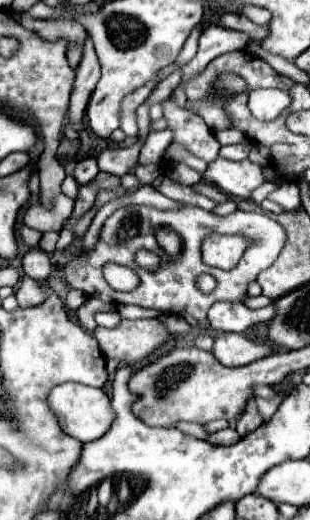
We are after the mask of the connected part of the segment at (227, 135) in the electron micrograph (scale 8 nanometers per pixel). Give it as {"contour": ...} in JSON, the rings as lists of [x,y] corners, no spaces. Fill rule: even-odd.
{"contour":[[[236,128],[220,130],[220,132],[216,132],[214,136],[216,136],[216,140],[218,140],[222,146],[224,146],[224,144],[240,144],[240,142],[248,142],[248,138],[246,138],[240,130],[236,130]]]}

